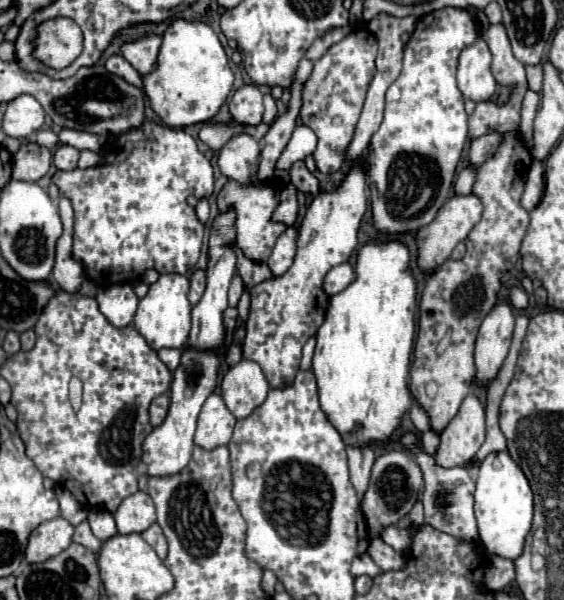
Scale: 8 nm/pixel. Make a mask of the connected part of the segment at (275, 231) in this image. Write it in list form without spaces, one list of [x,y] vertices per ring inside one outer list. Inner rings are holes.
[[[228,180],[220,194],[218,194],[218,208],[220,212],[228,212],[230,208],[236,212],[236,244],[242,248],[246,258],[256,262],[266,262],[270,258],[270,252],[278,240],[278,236],[286,230],[286,226],[278,222],[270,222],[270,216],[274,212],[274,206],[278,204],[278,186],[272,182],[272,186],[260,188],[250,184],[240,184],[234,180]]]

